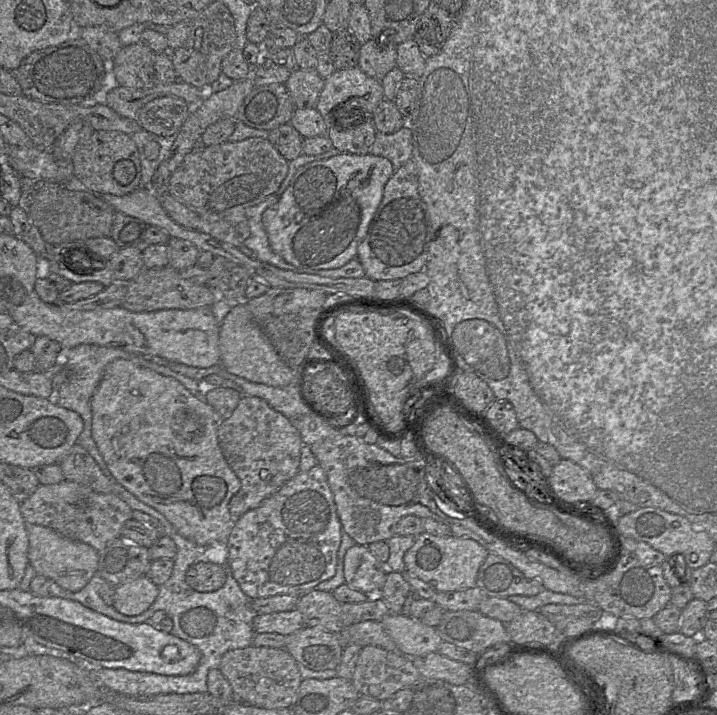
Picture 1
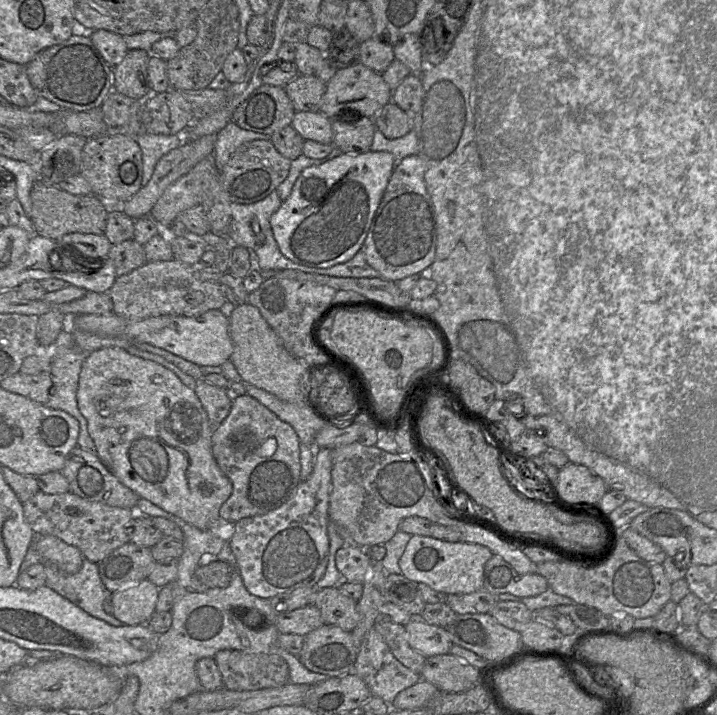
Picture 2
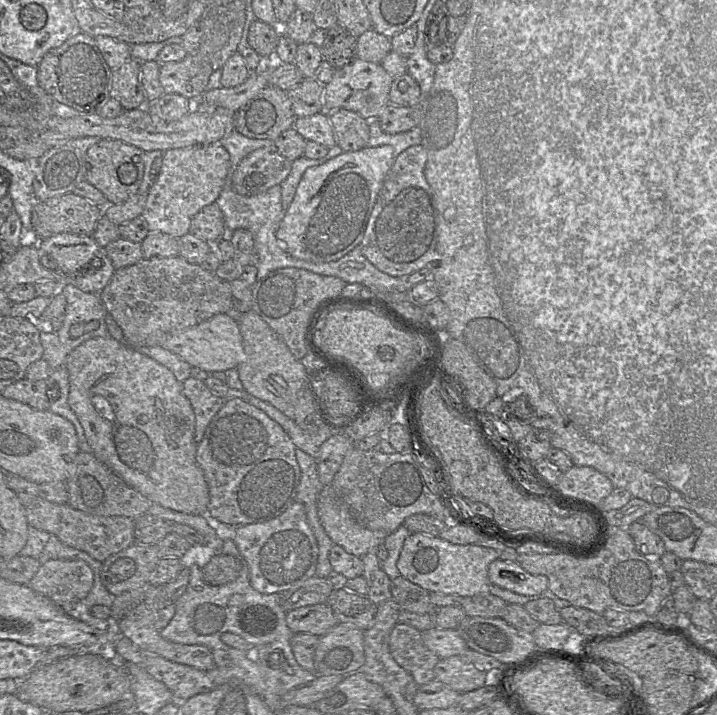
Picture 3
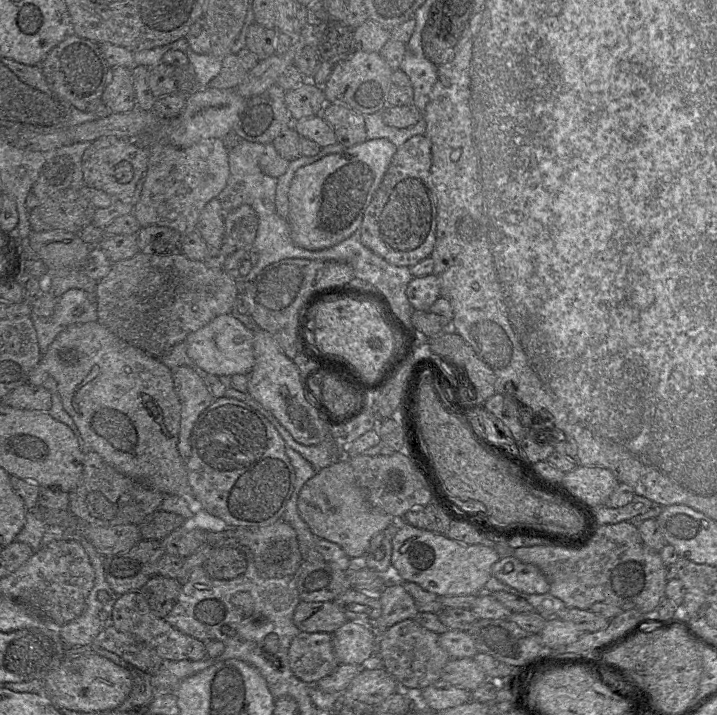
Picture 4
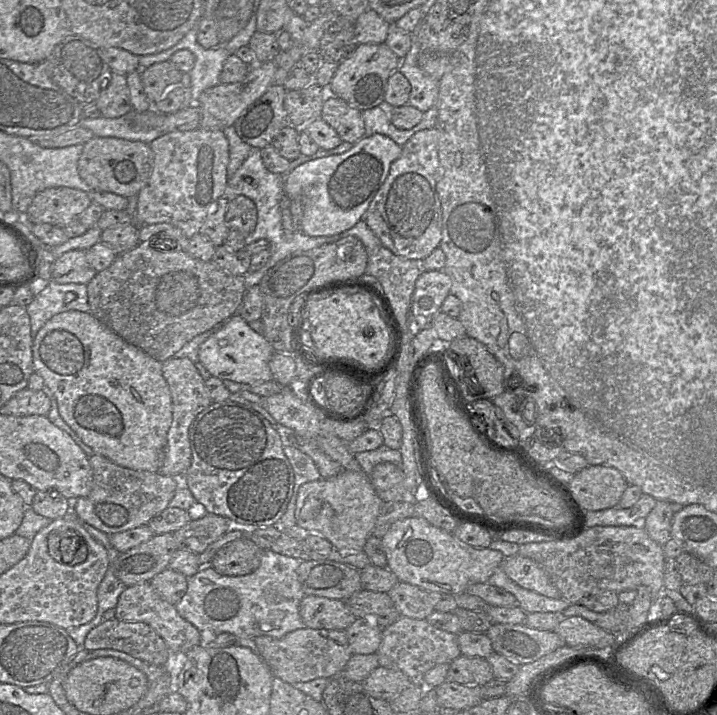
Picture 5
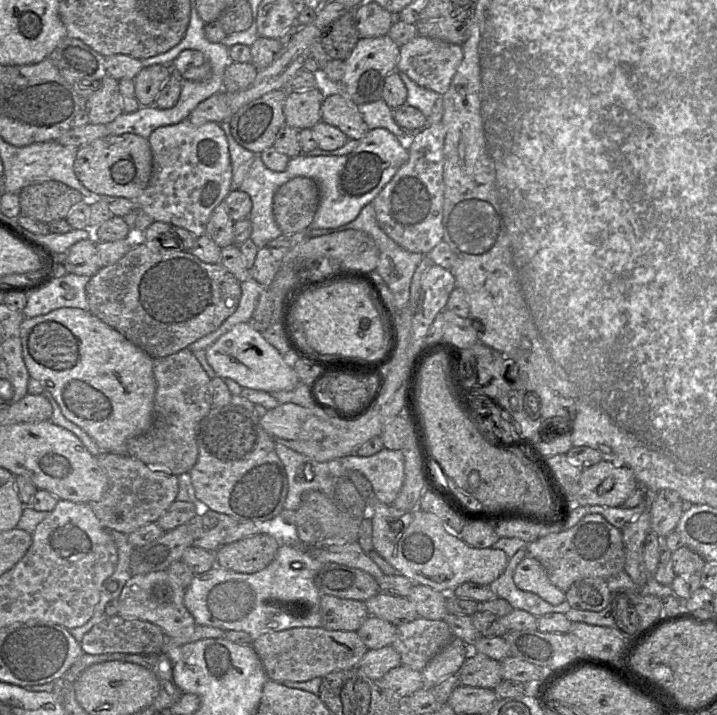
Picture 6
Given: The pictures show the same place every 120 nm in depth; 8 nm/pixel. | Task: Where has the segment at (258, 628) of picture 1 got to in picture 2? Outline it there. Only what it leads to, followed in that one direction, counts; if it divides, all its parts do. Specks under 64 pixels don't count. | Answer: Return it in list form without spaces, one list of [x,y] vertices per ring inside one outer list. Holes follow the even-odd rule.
[[[308,604],[288,613],[277,615],[275,625],[281,634],[298,634],[305,636],[324,624],[319,609]]]

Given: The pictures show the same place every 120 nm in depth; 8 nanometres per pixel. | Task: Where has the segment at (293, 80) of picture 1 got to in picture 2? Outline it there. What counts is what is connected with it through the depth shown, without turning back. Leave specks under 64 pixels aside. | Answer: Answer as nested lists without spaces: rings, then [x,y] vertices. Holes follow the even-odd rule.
[[[299,74],[285,90],[296,112],[317,112],[325,93],[326,83],[316,75]]]

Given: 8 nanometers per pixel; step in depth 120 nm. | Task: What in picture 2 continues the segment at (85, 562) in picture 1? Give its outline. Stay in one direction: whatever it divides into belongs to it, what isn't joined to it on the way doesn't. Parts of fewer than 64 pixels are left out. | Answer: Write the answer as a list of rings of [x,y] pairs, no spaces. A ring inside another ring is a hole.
[[[36,536],[33,545],[41,557],[41,563],[53,564],[65,574],[75,574],[81,570],[84,557],[80,550],[59,538]]]

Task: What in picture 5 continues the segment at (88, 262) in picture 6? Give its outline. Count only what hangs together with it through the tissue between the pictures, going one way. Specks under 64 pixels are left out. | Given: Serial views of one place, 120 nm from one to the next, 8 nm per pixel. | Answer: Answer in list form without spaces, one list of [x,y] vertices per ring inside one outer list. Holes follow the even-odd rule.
[[[72,250],[59,256],[54,264],[52,281],[59,284],[88,284],[97,274],[88,263],[87,250]]]

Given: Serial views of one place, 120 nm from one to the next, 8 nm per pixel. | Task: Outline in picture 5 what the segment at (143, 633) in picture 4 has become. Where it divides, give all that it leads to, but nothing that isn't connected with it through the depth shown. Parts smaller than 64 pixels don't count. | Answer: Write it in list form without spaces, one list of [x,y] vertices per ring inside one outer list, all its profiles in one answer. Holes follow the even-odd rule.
[[[143,582],[127,587],[119,597],[116,606],[116,619],[125,622],[142,622],[151,626],[166,642],[171,652],[188,653],[201,644],[201,632],[182,618],[175,605],[165,601],[152,587]]]

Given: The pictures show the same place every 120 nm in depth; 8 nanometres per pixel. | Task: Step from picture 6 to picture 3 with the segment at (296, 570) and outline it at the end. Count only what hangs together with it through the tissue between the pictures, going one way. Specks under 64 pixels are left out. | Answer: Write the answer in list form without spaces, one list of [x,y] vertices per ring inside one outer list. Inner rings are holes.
[[[244,559],[241,562],[241,572],[238,578],[224,585],[213,586],[203,580],[202,568],[194,564],[189,567],[190,579],[188,587],[184,594],[175,602],[175,614],[167,626],[160,631],[161,636],[171,642],[186,644],[186,645],[203,645],[211,651],[221,649],[226,651],[226,646],[217,641],[215,634],[224,634],[227,632],[240,636],[248,643],[248,650],[252,648],[250,655],[256,655],[254,649],[258,649],[259,645],[270,644],[273,652],[278,655],[283,655],[283,652],[293,652],[291,647],[291,639],[294,632],[287,626],[287,612],[281,605],[281,594],[263,594],[255,590],[250,583],[250,574],[247,563]],[[254,606],[267,606],[273,616],[270,620],[270,632],[263,632],[261,636],[252,636],[246,633],[240,627],[240,615],[246,616],[247,610],[253,610],[254,615],[263,609],[255,608]]]

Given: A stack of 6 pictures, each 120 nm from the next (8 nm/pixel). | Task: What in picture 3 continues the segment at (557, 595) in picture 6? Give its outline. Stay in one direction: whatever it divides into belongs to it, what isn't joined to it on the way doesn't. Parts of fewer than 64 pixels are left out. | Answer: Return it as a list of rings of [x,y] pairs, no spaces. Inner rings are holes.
[[[500,558],[492,561],[488,568],[489,583],[524,595],[541,594],[549,587],[548,578],[541,574],[531,574],[517,561]]]

